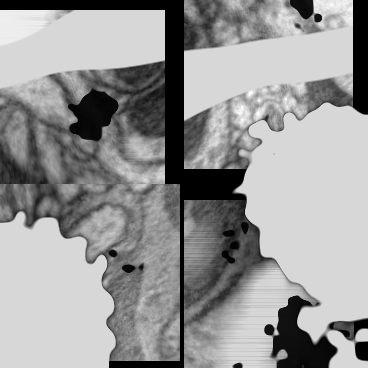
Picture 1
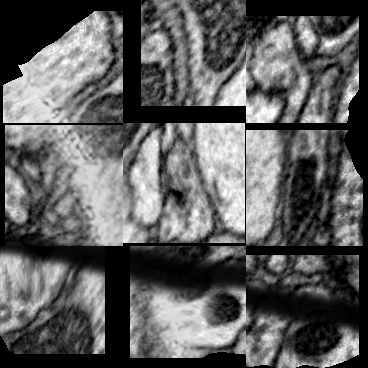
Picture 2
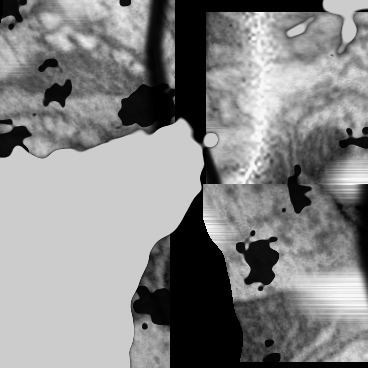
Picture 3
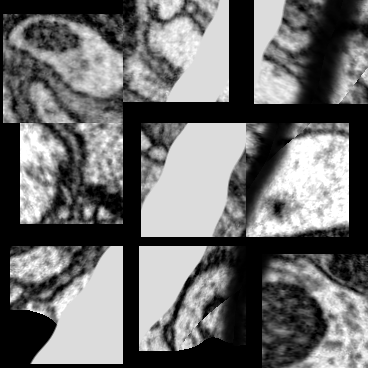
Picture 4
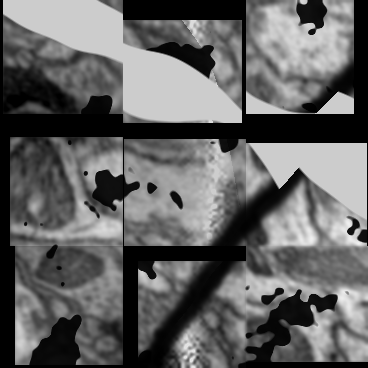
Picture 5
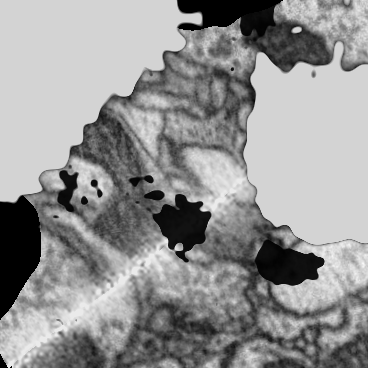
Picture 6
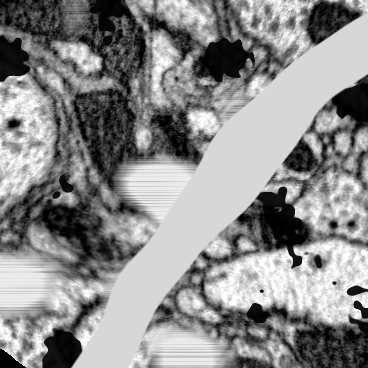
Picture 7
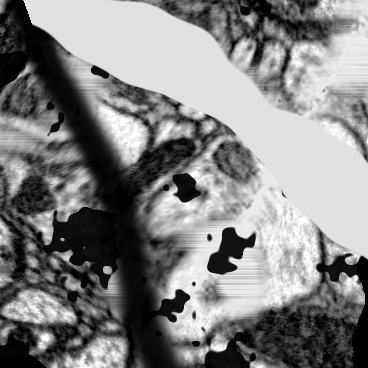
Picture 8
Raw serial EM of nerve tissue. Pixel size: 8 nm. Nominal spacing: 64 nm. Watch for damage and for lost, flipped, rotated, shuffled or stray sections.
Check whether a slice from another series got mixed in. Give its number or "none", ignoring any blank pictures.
none

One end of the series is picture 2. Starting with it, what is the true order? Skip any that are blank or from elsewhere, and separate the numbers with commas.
2, 5, 8, 4, 6, 7, 1, 3

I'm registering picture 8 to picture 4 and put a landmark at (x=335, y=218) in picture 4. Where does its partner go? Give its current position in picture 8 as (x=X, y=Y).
(x=284, y=290)

